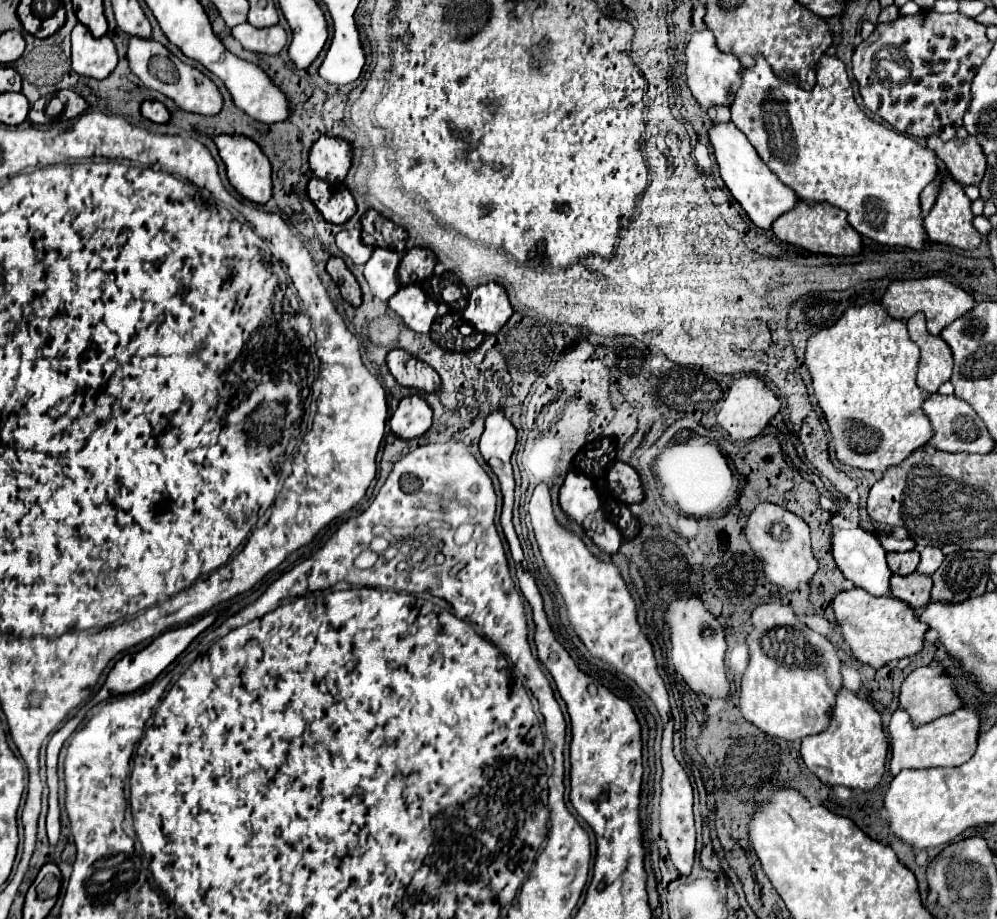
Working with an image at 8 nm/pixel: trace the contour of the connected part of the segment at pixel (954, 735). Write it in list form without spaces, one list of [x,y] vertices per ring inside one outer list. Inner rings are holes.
[[[904,709],[892,713],[888,737],[892,745],[890,773],[898,775],[902,769],[928,769],[928,767],[958,767],[966,763],[978,745],[980,715],[972,709],[958,709],[946,717],[938,717],[926,725],[916,727]]]

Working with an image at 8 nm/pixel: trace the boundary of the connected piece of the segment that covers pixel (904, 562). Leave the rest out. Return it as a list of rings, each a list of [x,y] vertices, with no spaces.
[[[906,551],[906,553],[888,553],[888,567],[896,575],[910,575],[916,571],[920,561],[918,551]]]

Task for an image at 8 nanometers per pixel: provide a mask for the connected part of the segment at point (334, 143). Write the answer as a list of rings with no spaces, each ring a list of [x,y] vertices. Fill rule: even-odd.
[[[322,135],[310,151],[310,169],[316,177],[330,183],[344,181],[352,165],[352,145],[340,137]],[[348,149],[348,157],[344,153]]]

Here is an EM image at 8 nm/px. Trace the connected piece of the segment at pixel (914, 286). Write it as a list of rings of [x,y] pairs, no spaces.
[[[928,277],[928,279],[912,279],[912,281],[892,281],[882,297],[882,305],[886,307],[888,315],[894,319],[910,319],[914,313],[922,311],[926,315],[926,325],[930,335],[940,335],[944,327],[948,327],[958,315],[966,315],[966,311],[974,309],[974,299],[964,289],[952,285],[944,277]]]

